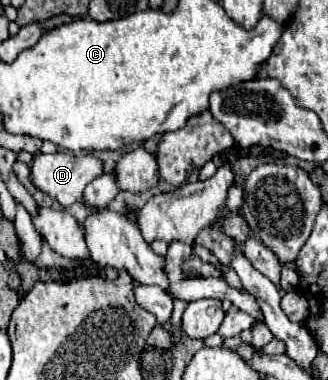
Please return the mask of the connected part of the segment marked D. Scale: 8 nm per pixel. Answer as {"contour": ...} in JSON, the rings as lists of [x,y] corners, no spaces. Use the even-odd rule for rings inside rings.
{"contour":[[[37,153],[33,163],[31,163],[31,183],[47,193],[51,199],[59,201],[63,207],[69,207],[73,203],[79,201],[79,193],[83,193],[83,185],[87,185],[87,181],[93,181],[95,177],[99,177],[99,173],[103,173],[103,163],[93,155],[93,153],[53,153],[53,155],[43,155]]]}

